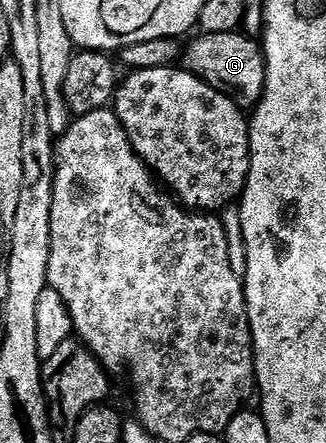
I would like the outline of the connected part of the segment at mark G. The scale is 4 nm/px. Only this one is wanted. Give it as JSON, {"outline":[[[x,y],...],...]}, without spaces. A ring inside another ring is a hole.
{"outline":[[[199,34],[199,39],[192,40],[190,47],[188,43],[188,54],[184,63],[193,75],[222,91],[239,107],[253,109],[258,106],[263,93],[266,92],[266,57],[255,40],[253,43],[248,36],[242,34]]]}

